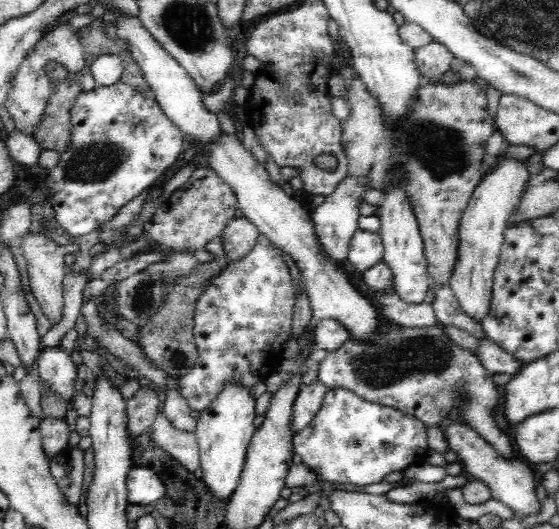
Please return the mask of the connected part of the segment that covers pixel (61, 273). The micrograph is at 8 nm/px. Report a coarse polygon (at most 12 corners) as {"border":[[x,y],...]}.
{"border":[[23,235],[32,295],[51,327],[63,318],[66,254],[58,246]]}

